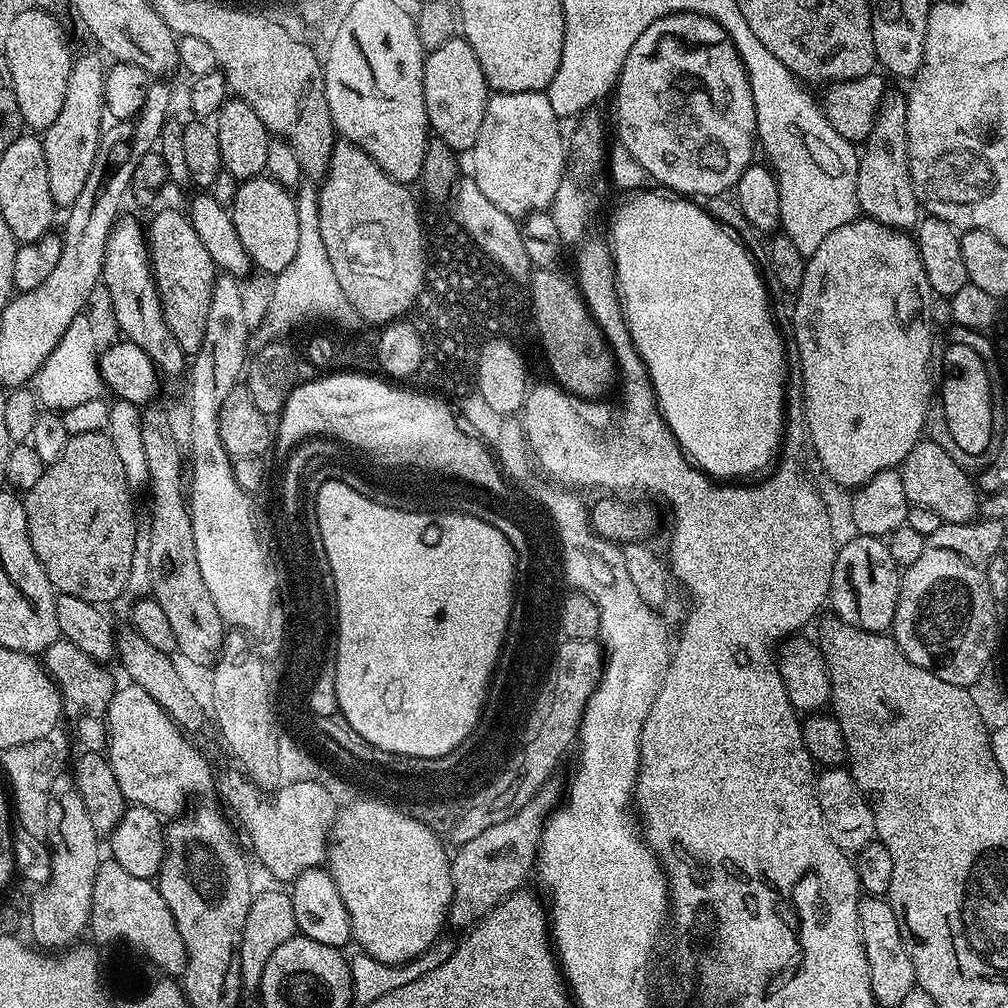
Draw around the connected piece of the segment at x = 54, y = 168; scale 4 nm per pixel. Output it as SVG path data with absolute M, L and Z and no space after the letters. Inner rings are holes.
M84 52L81 56L79 53L73 59L70 82L66 82L66 98L62 101L62 110L54 126L43 129L41 135L51 197L54 198L57 207L64 210L69 209L76 202L76 198L84 187L95 152L99 148L102 125L106 120L104 106L106 64L100 61L101 53L96 52Z

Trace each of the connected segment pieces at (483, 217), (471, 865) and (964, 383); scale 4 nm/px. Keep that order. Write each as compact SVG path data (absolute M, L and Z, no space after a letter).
M471 178L463 180L459 181L454 197L456 196L456 216L460 219L461 226L468 231L467 239L477 244L480 251L485 256L489 256L492 263L498 265L506 275L517 282L523 281L533 271L534 265L526 254L526 246L517 217L506 214L506 210L490 202L490 198L486 198L486 194L478 190L475 180Z
M559 779L548 780L533 793L512 816L492 822L490 830L482 830L478 838L470 836L465 844L451 857L452 905L446 917L449 925L467 930L477 924L494 906L498 906L507 896L521 887L520 884L533 871L536 852L544 823L552 815L562 800L562 784Z
M949 343L949 348L944 352L944 364L948 373L944 376L944 389L938 396L939 403L945 408L947 425L950 426L951 437L959 446L966 450L968 455L981 455L987 453L988 443L993 443L991 422L991 392L993 381L986 367L986 361L970 346Z

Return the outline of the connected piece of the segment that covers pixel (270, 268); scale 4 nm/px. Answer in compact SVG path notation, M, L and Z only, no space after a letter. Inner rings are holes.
M267 175L253 176L251 180L243 181L237 187L230 211L234 230L238 230L238 242L242 242L246 254L257 269L260 267L264 272L275 274L290 266L291 259L298 252L298 210L293 193L289 189L283 188L277 180Z

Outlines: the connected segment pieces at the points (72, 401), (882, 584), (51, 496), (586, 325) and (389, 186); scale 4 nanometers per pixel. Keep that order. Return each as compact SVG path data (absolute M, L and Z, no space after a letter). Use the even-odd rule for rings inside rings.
M86 313L78 314L70 322L54 350L35 374L32 386L39 405L49 411L65 412L78 406L79 403L99 400L105 395L99 353L93 341L90 320Z
M853 535L853 540L848 540L836 549L834 574L832 575L832 591L830 593L830 608L835 615L845 624L853 624L867 632L887 633L894 622L894 612L898 606L900 593L901 565L896 563L892 556L892 549L879 536Z
M102 431L87 432L77 436L69 435L66 450L62 450L62 454L58 459L45 467L42 478L38 478L38 482L34 482L34 486L23 493L22 499L26 510L26 526L28 527L30 546L57 593L74 594L74 598L82 598L86 602L97 606L108 606L111 600L118 599L122 594L125 595L130 576L130 566L138 551L138 545L136 545L136 512L132 509L131 491L133 492L133 489L126 478L126 470L122 470L118 450L114 450L114 442L107 431Z
M556 266L537 267L527 281L530 308L536 311L536 332L540 335L548 368L552 371L551 379L576 398L598 400L611 388L613 391L617 387L616 359L612 357L608 341L586 306L579 283L569 273L568 277L558 269Z
M343 138L337 139L332 146L328 171L324 173L322 183L318 188L318 226L322 226L322 242L326 246L330 266L334 266L334 278L338 278L343 292L348 293L353 304L366 316L383 319L400 312L408 304L408 300L412 299L414 282L420 279L422 241L418 222L422 216L421 213L416 213L416 200L411 192L413 189L387 176L378 162L370 158L370 154Z

